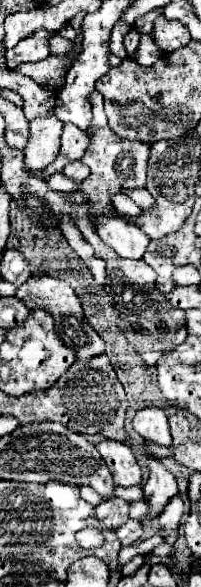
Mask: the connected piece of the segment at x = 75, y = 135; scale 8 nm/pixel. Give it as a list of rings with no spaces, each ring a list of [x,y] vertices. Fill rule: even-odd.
[[[63,124],[61,150],[59,150],[57,158],[49,166],[45,166],[43,170],[31,170],[27,166],[25,166],[25,170],[29,174],[41,178],[41,180],[49,180],[49,176],[55,174],[55,172],[61,172],[67,162],[81,160],[83,154],[85,154],[85,150],[87,150],[87,146],[89,146],[89,136],[83,130],[75,128],[75,124]]]

